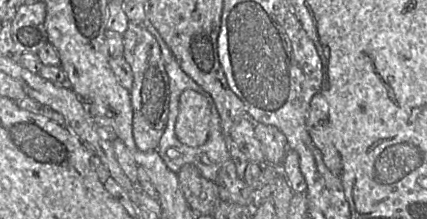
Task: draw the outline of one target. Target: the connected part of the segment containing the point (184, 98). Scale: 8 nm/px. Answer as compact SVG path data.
M184 90L179 96L179 111L175 134L189 147L199 147L208 137L210 107L207 100L193 90Z

